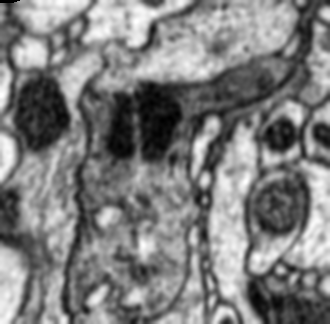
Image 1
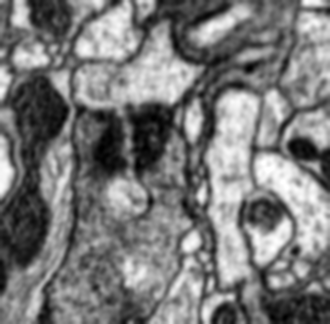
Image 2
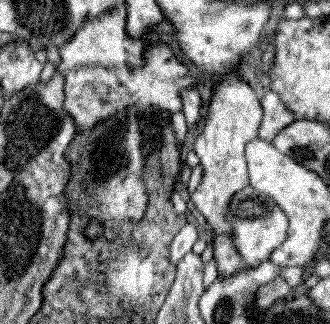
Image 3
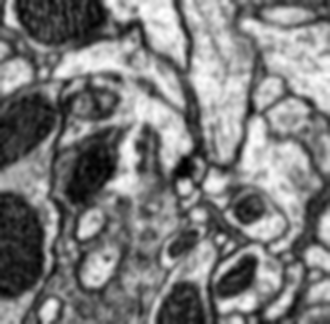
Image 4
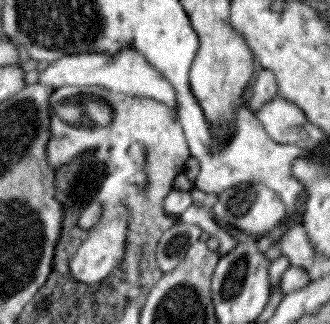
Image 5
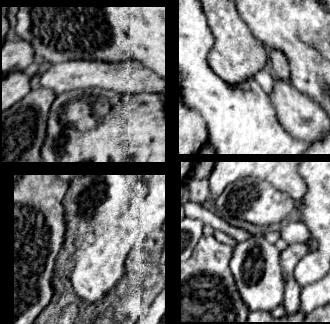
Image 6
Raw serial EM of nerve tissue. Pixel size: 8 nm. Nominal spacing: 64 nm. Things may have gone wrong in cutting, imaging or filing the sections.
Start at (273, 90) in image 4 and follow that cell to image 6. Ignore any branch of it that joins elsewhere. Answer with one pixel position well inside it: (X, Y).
(280, 62)

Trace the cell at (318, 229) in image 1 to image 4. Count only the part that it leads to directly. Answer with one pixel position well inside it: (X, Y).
(289, 179)

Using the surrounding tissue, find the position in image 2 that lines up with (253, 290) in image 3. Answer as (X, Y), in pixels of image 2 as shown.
(259, 284)

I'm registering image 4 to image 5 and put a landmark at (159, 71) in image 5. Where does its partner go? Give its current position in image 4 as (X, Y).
(162, 65)

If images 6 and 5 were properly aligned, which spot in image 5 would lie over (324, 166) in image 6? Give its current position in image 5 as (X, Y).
(308, 161)

